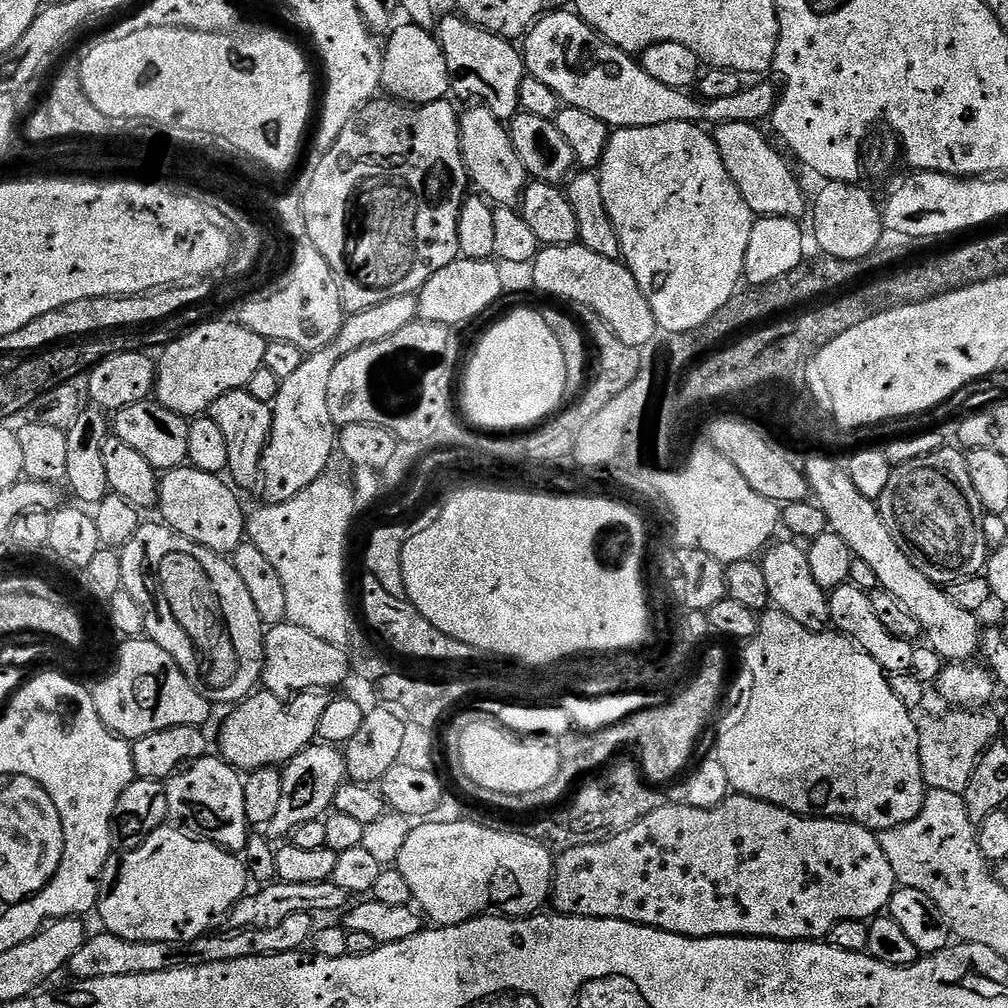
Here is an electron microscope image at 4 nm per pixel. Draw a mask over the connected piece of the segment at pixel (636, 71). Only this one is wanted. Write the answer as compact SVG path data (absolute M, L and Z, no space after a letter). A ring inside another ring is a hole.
M557 10L540 17L523 37L522 55L527 75L538 78L538 82L546 82L546 86L550 86L567 107L586 110L586 114L594 114L594 118L602 118L602 122L606 122L612 130L649 128L670 122L700 124L705 122L704 120L709 120L709 125L712 126L730 122L756 124L761 122L760 120L767 121L778 103L778 88L777 85L775 88L772 84L756 84L753 88L744 86L738 94L730 94L730 98L714 98L710 101L697 98L695 95L692 97L692 94L679 88L662 86L658 78L650 78L650 74L646 74L643 63L633 53L624 52L618 46L611 44L572 10Z

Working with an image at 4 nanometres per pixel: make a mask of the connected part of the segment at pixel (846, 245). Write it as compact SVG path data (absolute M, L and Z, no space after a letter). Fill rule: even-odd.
M834 180L816 196L816 240L825 257L833 260L865 260L885 239L881 205L856 182Z

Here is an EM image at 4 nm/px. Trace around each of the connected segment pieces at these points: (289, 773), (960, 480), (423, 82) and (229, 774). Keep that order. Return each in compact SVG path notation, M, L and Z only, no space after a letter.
M313 743L283 765L280 777L282 794L278 814L274 814L270 825L273 837L274 835L287 837L295 828L302 826L302 822L321 819L335 805L338 786L346 782L344 753L339 747L330 744Z
M945 446L922 458L895 465L890 474L890 482L886 482L886 490L882 490L878 501L882 522L886 522L886 530L890 530L902 554L906 554L906 558L915 568L922 570L922 574L926 574L930 582L941 586L981 575L990 555L984 537L984 507L982 502L978 502L978 493L970 482L965 453L959 447L953 447Z
M411 22L397 23L391 29L384 50L384 79L382 88L389 97L405 104L429 104L449 95L452 79L446 66L444 48L429 29Z
M205 754L201 760L193 760L176 775L168 777L164 789L168 803L168 820L175 827L187 832L190 836L195 836L197 840L217 844L219 848L225 848L233 854L243 853L244 847L248 845L250 825L246 818L244 781L237 769L227 764L219 755Z

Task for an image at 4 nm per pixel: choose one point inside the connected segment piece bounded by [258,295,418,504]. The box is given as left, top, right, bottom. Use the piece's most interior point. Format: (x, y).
(303, 437)

